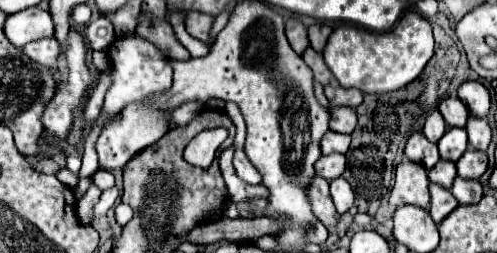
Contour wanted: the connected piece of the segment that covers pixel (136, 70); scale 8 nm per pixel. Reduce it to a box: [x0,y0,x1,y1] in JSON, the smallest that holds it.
[78,35,172,179]

